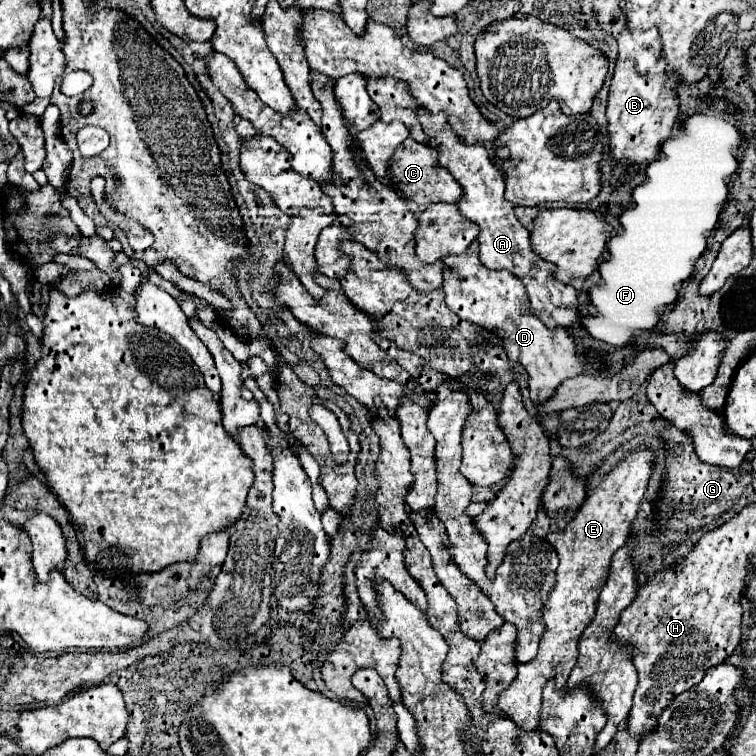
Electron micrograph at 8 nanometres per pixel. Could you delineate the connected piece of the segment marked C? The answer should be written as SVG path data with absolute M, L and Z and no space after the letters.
M407 138L395 150L395 154L387 166L387 176L389 176L391 186L395 190L399 190L399 194L405 200L411 200L415 204L457 202L461 198L461 186L455 182L455 178L451 178L451 174L447 174L447 170L443 170L437 164L437 152L427 144L415 142L413 138Z

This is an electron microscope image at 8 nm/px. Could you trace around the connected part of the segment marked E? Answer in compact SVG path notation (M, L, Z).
M639 446L623 462L619 462L611 474L605 476L599 488L593 490L593 494L583 502L563 536L561 532L553 532L547 536L547 540L559 554L559 566L555 574L557 582L541 610L545 632L539 640L539 654L535 656L535 660L517 666L517 678L499 696L497 702L497 708L503 712L503 716L519 724L521 730L537 730L543 686L551 678L557 678L559 686L567 684L569 672L577 662L577 642L595 616L597 596L609 576L611 558L615 550L619 550L619 546L623 546L627 540L629 526L637 516L639 504L647 490L647 482L651 478L651 466L653 452Z

